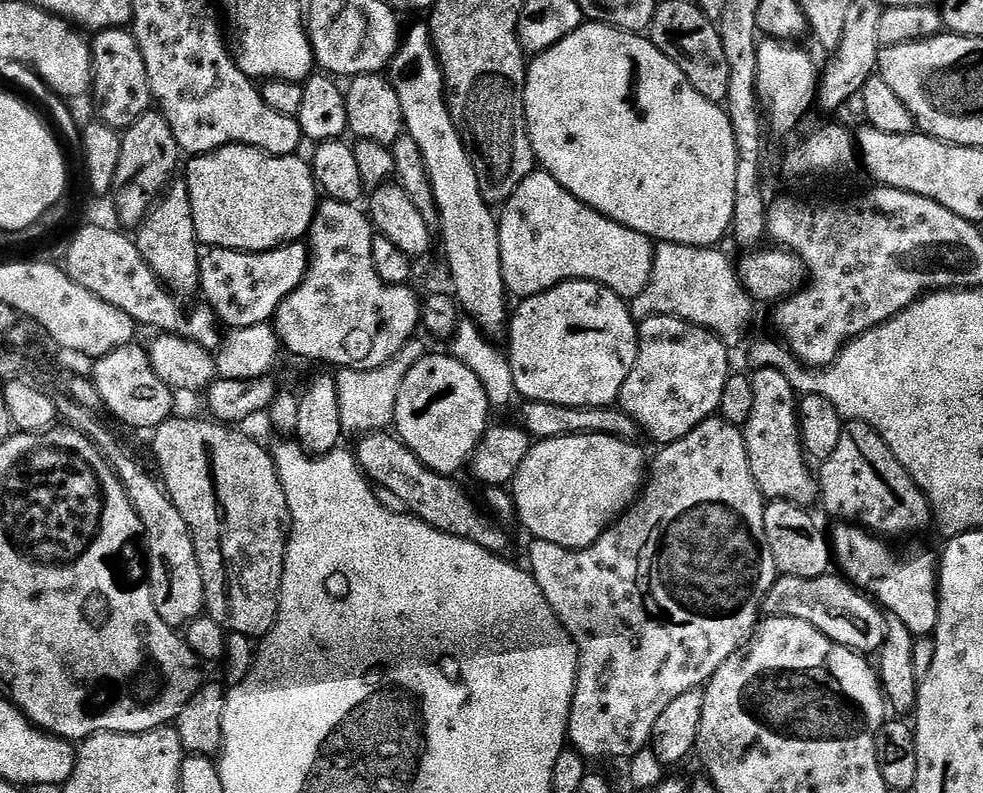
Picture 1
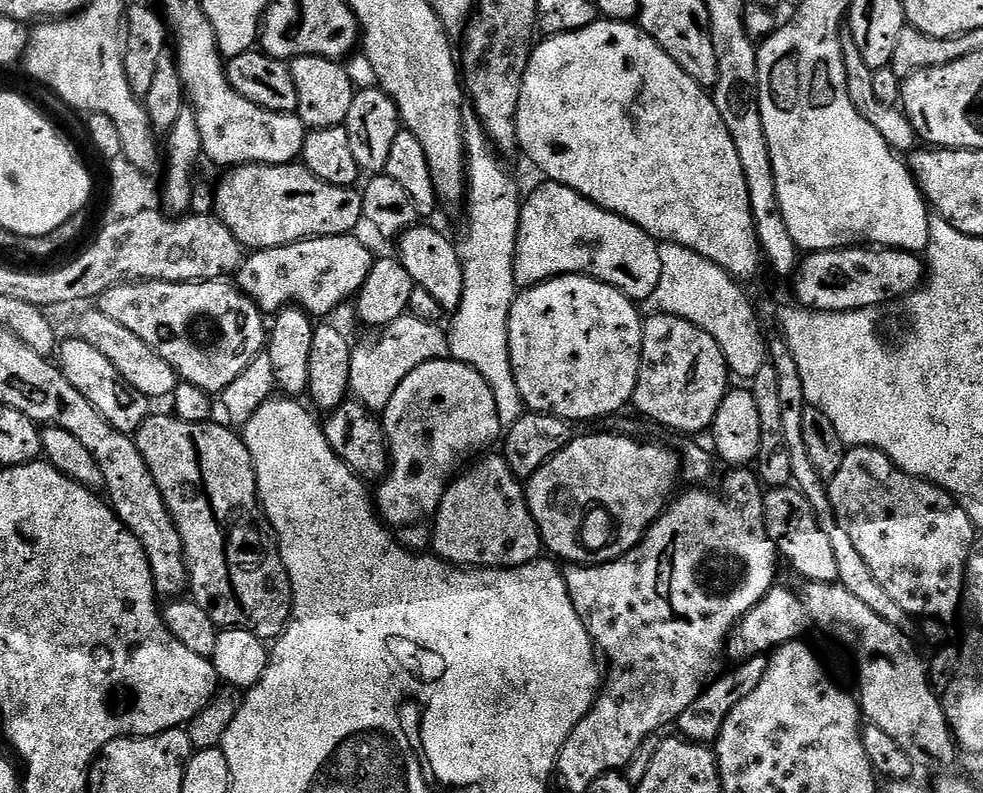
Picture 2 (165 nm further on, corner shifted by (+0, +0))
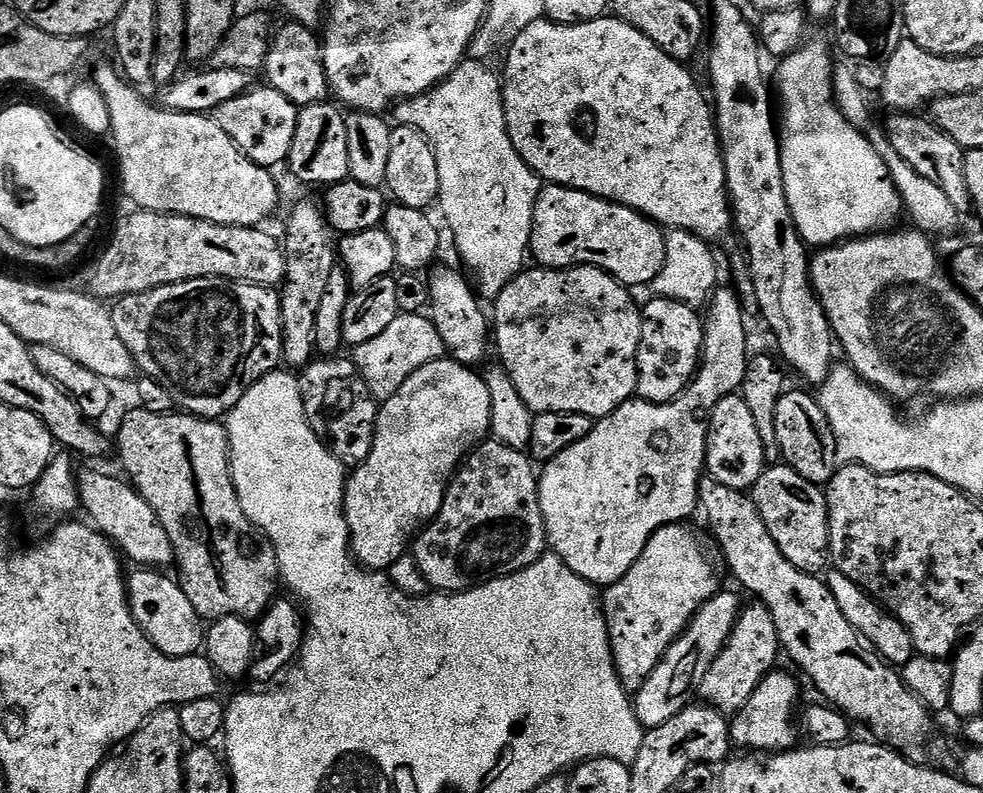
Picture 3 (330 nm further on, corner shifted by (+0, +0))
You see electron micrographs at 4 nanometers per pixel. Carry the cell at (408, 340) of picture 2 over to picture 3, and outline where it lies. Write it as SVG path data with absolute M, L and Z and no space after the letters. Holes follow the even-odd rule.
M401 312L386 330L382 330L382 334L370 338L370 342L355 345L353 352L356 353L351 353L350 358L377 402L394 398L414 370L422 370L422 366L446 356L442 334L438 334L431 318L418 312Z

